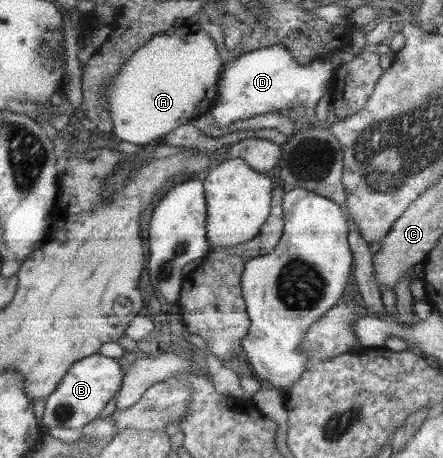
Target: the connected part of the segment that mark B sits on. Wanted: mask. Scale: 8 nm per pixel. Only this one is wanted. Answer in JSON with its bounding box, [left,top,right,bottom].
[42,353,123,429]

